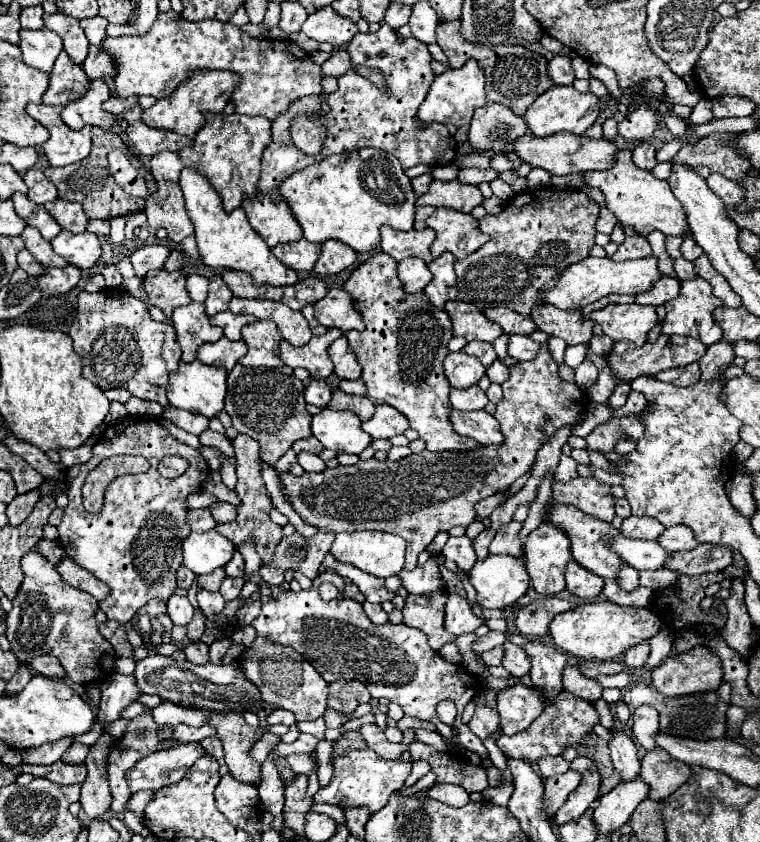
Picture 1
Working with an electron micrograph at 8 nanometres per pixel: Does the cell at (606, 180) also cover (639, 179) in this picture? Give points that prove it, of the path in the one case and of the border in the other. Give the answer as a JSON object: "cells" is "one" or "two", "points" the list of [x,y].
{"cells":"one","points":[[624,185]]}

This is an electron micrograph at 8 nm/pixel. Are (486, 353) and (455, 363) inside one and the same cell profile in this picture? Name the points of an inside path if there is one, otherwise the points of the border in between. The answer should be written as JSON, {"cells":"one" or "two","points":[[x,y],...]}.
{"cells":"two","points":[[463,350],[464,352],[466,352],[466,354],[469,354],[470,356],[475,356],[486,369]]}

